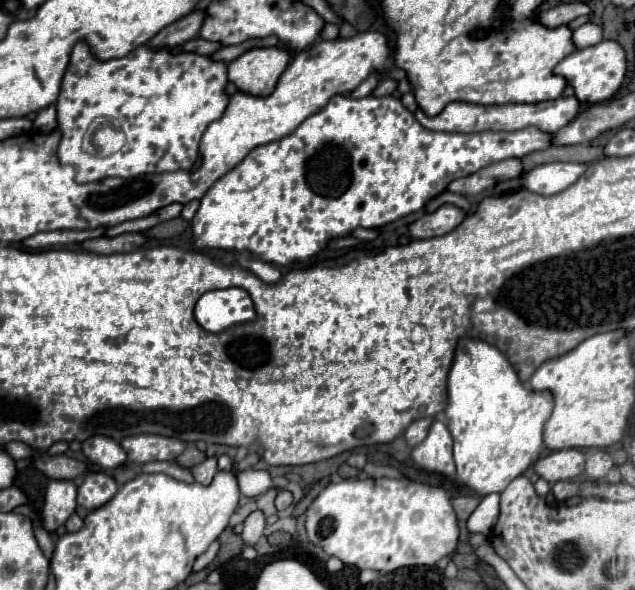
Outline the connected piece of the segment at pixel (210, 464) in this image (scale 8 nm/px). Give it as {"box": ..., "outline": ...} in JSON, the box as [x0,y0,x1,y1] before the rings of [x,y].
{"box":[189,457,217,483],"outline":[[[207,457],[203,463],[197,463],[189,469],[195,477],[197,483],[209,483],[209,479],[213,479],[213,475],[217,473],[217,463],[215,457]]]}

